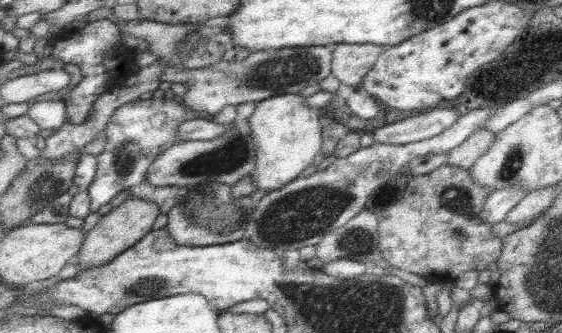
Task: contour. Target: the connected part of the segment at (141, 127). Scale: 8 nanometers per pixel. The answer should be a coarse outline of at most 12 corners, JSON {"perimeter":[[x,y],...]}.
{"perimeter":[[158,94],[116,108],[96,176],[96,212],[140,184],[198,114]]}

